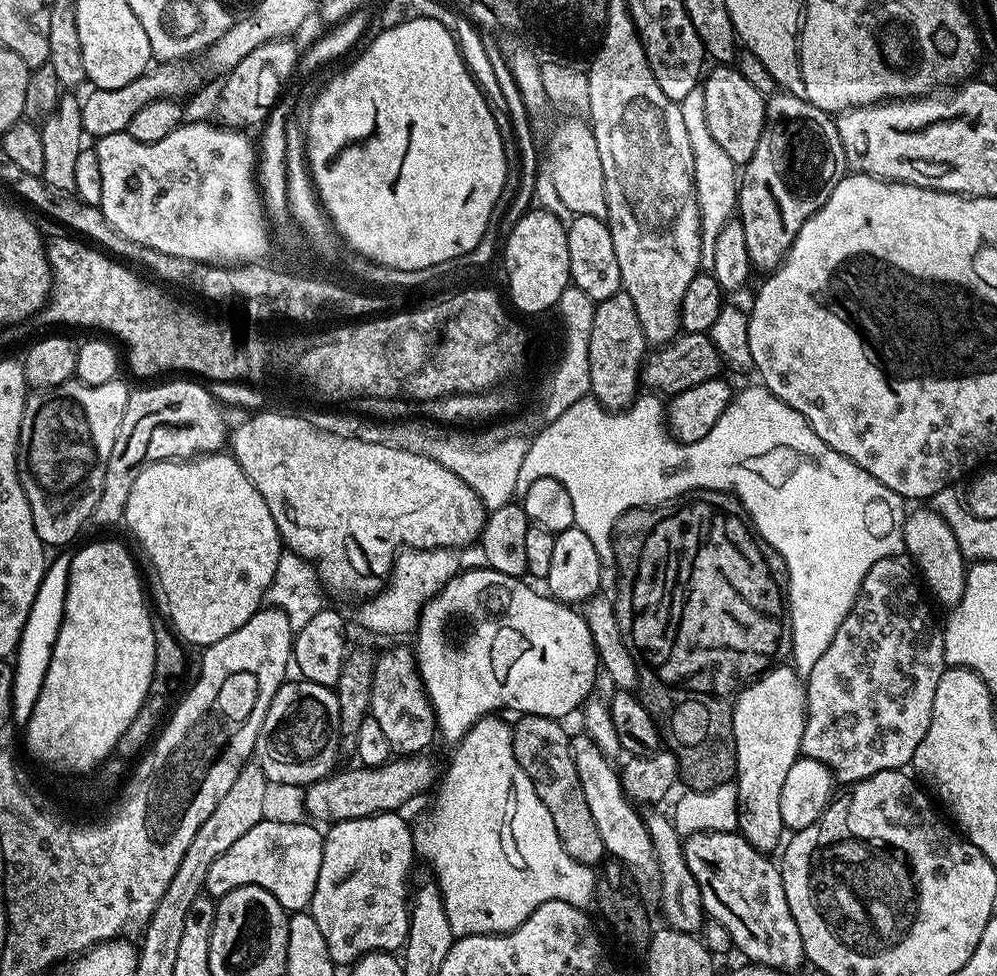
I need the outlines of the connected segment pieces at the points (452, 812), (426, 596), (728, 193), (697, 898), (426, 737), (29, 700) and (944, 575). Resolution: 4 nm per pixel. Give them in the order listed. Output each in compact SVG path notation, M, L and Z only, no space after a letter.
M493 714L475 721L472 729L455 745L456 753L453 754L448 769L445 772L443 769L442 779L438 784L440 793L436 796L436 805L433 806L432 812L426 813L421 818L420 825L417 823L412 829L412 841L416 847L417 857L421 861L424 859L436 871L434 879L436 885L440 887L440 893L446 906L446 918L450 918L452 934L456 938L473 936L474 934L491 936L502 932L512 932L518 926L522 926L522 922L526 922L526 918L530 918L530 914L534 914L534 910L538 910L538 906L542 906L546 902L554 902L555 900L570 902L575 908L587 909L589 907L588 903L592 900L592 895L594 895L593 900L597 895L597 873L595 876L592 873L595 871L589 865L574 862L574 858L570 858L570 854L566 854L566 850L558 838L558 830L554 830L554 818L550 818L550 810L546 810L546 806L542 806L542 798L538 798L538 790L534 790L534 782L526 774L526 770L522 770L522 766L518 766L518 758L514 758L513 725L511 723L507 724L504 720L499 720L500 718L499 715Z
M409 548L401 551L392 564L392 575L383 589L365 599L360 608L360 624L380 636L409 631L410 622L420 619L420 612L444 584L465 567L459 551L454 548Z
M697 86L690 90L690 94L686 94L686 98L682 98L678 103L682 110L686 134L690 138L690 151L694 153L694 186L700 211L700 258L705 265L711 266L714 262L718 234L722 234L722 230L728 225L728 221L733 219L738 208L738 166L710 135L710 125L706 123L706 98L703 87Z
M649 809L644 815L644 825L654 844L655 857L659 862L658 905L665 918L665 925L682 933L695 935L699 933L706 922L706 913L701 900L701 890L690 872L685 858L683 837L677 831L671 817L659 809Z
M411 647L392 648L376 656L372 683L372 711L370 715L390 741L393 753L420 754L433 739L437 739L436 711L428 701L416 658Z
M71 553L58 555L45 567L42 585L35 594L34 603L30 608L30 615L23 627L22 638L14 653L12 679L12 714L11 721L18 728L27 727L30 714L33 713L34 702L41 692L42 682L45 680L46 670L49 668L50 654L53 652L54 642L57 641L58 630L61 629L62 614L65 613L66 586L69 584Z
M916 506L904 518L904 549L907 559L914 565L919 579L926 585L927 591L932 591L931 599L937 605L945 604L945 609L955 608L956 603L962 598L968 568L958 542L954 538L954 530L941 518L938 512L932 511L928 506Z

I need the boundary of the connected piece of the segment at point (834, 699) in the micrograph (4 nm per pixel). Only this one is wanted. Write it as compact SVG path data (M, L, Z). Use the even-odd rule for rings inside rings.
M899 555L874 562L874 566L870 566L866 578L862 578L862 586L858 590L854 606L850 610L850 614L846 614L842 626L838 626L838 634L834 634L834 642L830 642L830 646L826 646L826 654L822 654L822 658L818 658L818 662L814 662L814 670L810 670L810 674L806 677L807 716L802 733L801 753L809 756L812 760L822 762L832 771L833 777L839 783L841 780L844 786L851 786L857 780L865 780L879 772L894 772L911 765L914 750L918 750L918 742L922 742L922 738L926 738L926 730L930 730L930 714L934 710L934 690L938 690L938 678L942 678L946 667L944 663L944 633L941 625L939 623L936 625L936 620L932 617L933 605L926 599L922 588L922 593L920 593L919 587L921 588L921 585L918 583L913 569Z

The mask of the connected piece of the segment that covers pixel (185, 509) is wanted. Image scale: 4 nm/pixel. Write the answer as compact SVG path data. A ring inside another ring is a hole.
M227 451L212 452L208 455L197 455L195 458L157 458L144 465L135 476L132 477L130 486L130 498L126 498L126 510L123 523L128 524L130 531L136 535L138 543L144 547L152 568L156 571L156 580L160 583L160 592L164 595L164 608L166 619L173 632L180 637L185 645L200 644L207 646L214 642L222 642L226 634L234 634L238 626L246 626L252 615L265 603L270 582L274 582L274 574L278 570L278 558L282 551L280 531L274 522L274 514L270 514L270 506L258 494L258 490L246 478L242 466Z

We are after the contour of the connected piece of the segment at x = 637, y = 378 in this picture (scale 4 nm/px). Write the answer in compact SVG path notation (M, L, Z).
M621 290L599 301L594 310L594 330L590 330L590 386L594 399L609 412L631 408L642 388L645 359L642 322L638 322L638 310L634 310L630 294Z

